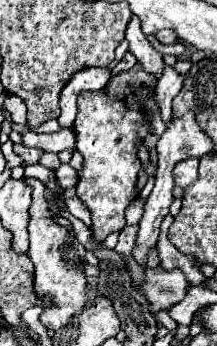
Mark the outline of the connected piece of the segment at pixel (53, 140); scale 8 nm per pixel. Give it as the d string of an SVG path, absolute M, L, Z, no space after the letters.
M61 128L59 132L53 132L53 134L25 132L23 144L31 148L43 148L45 152L61 152L61 150L75 152L75 134L71 128Z

